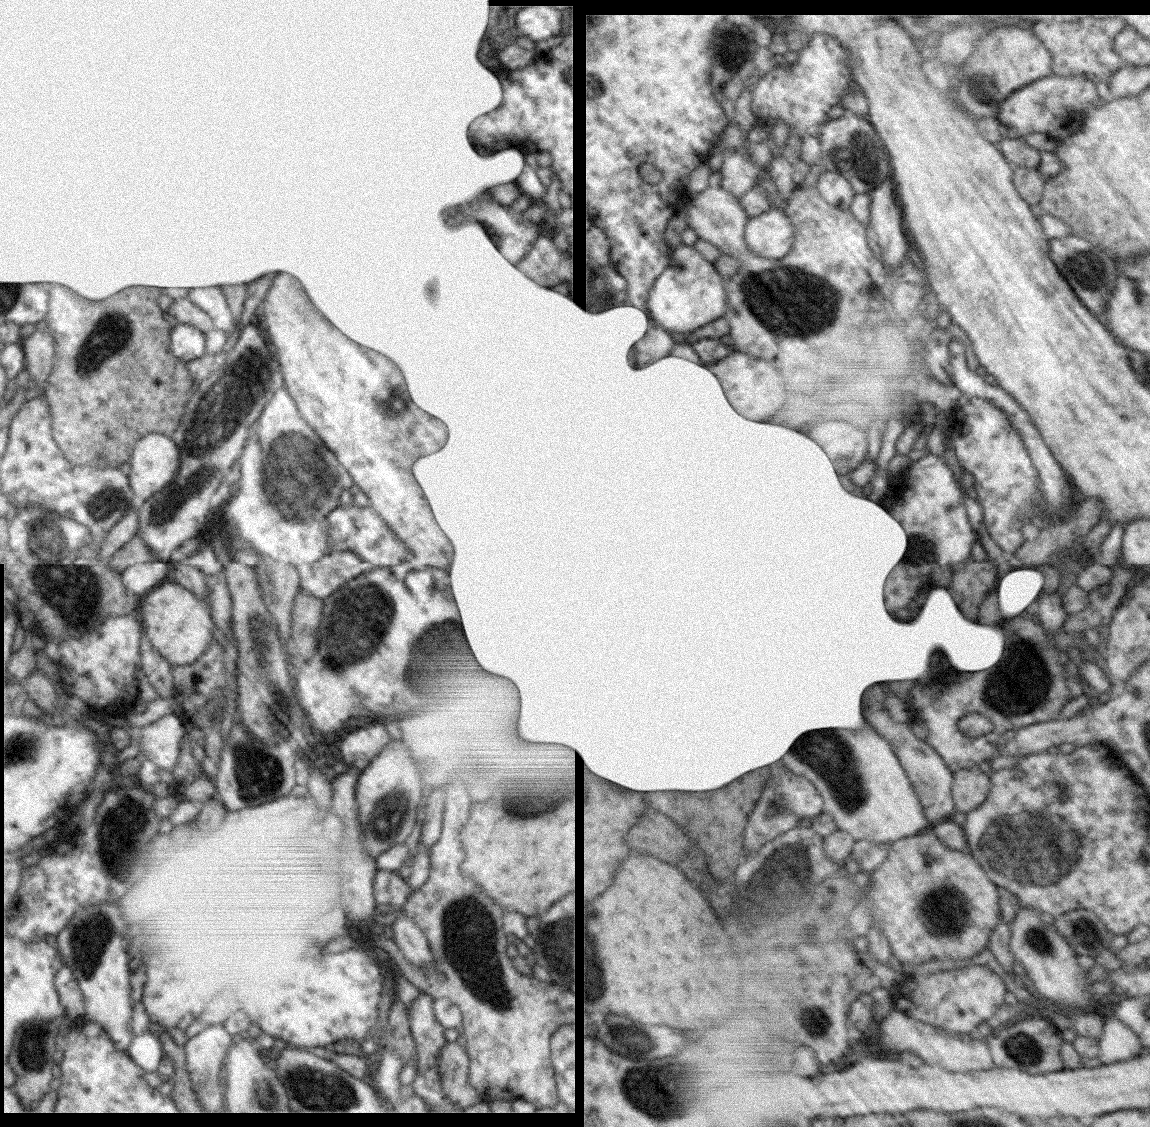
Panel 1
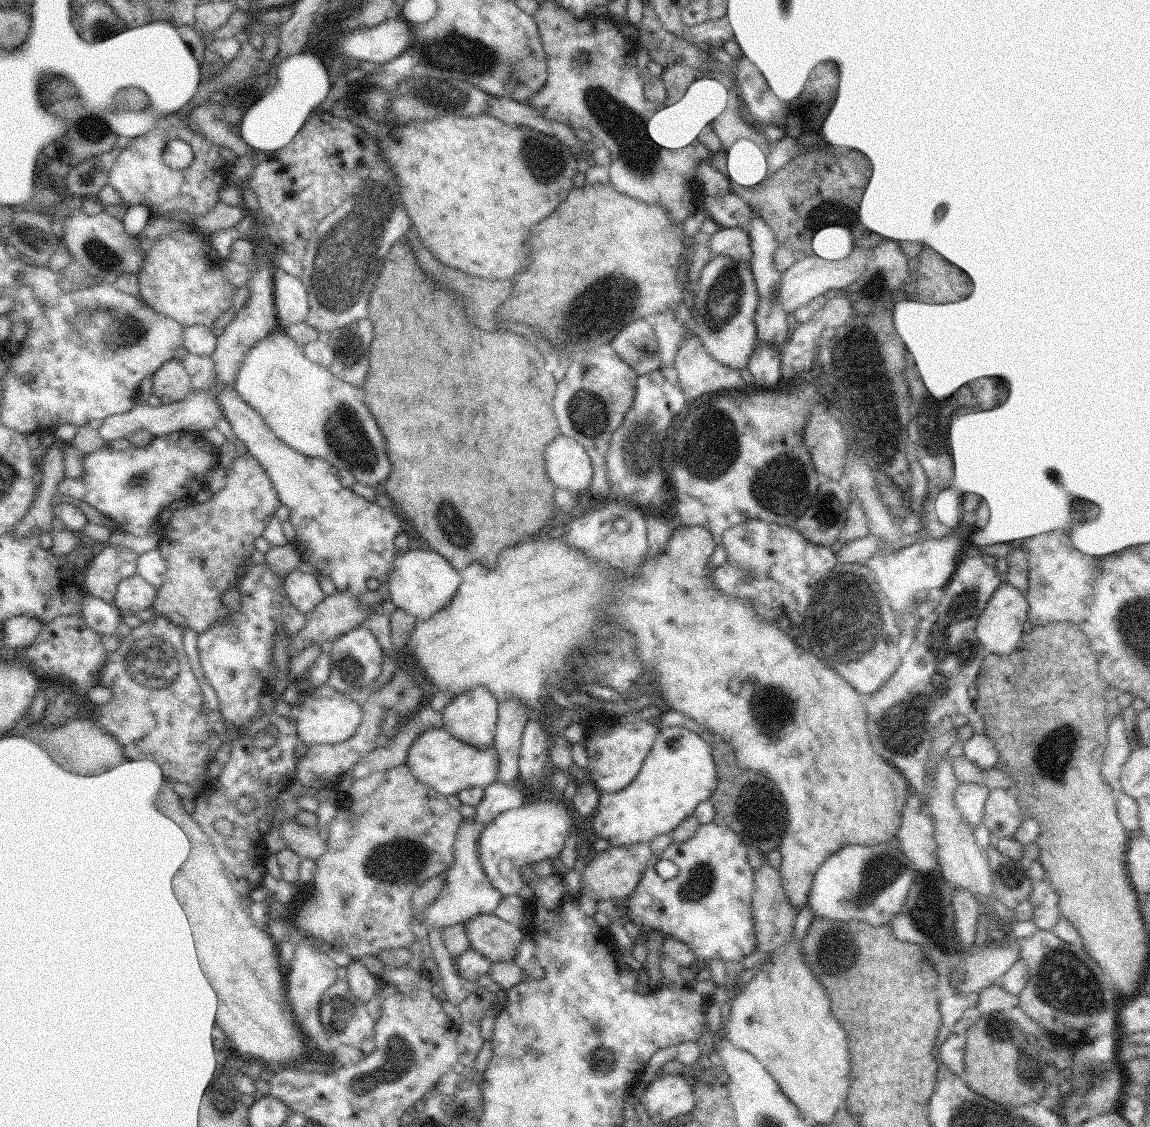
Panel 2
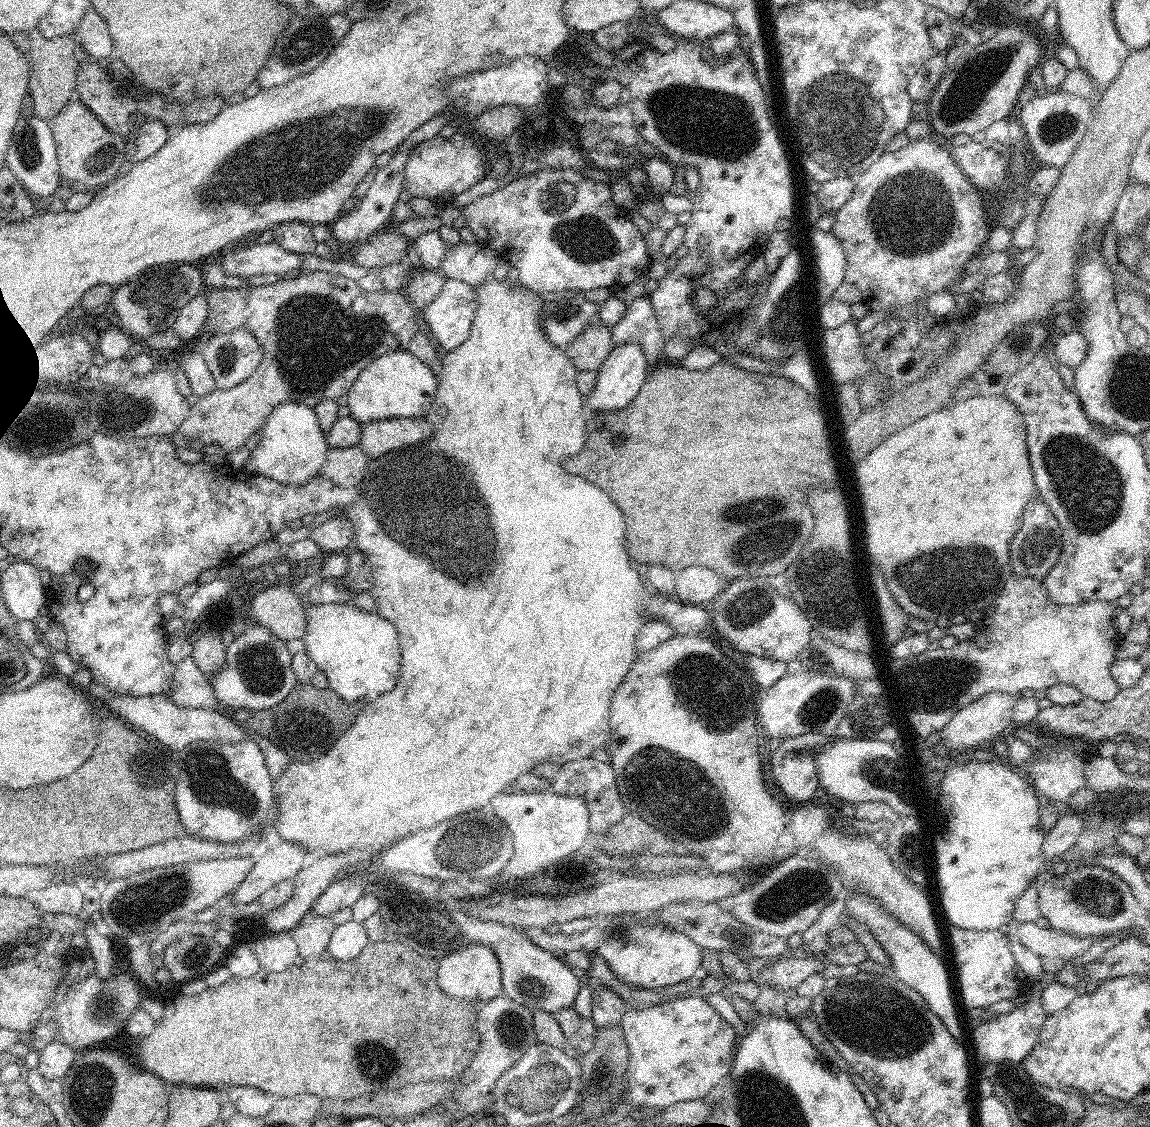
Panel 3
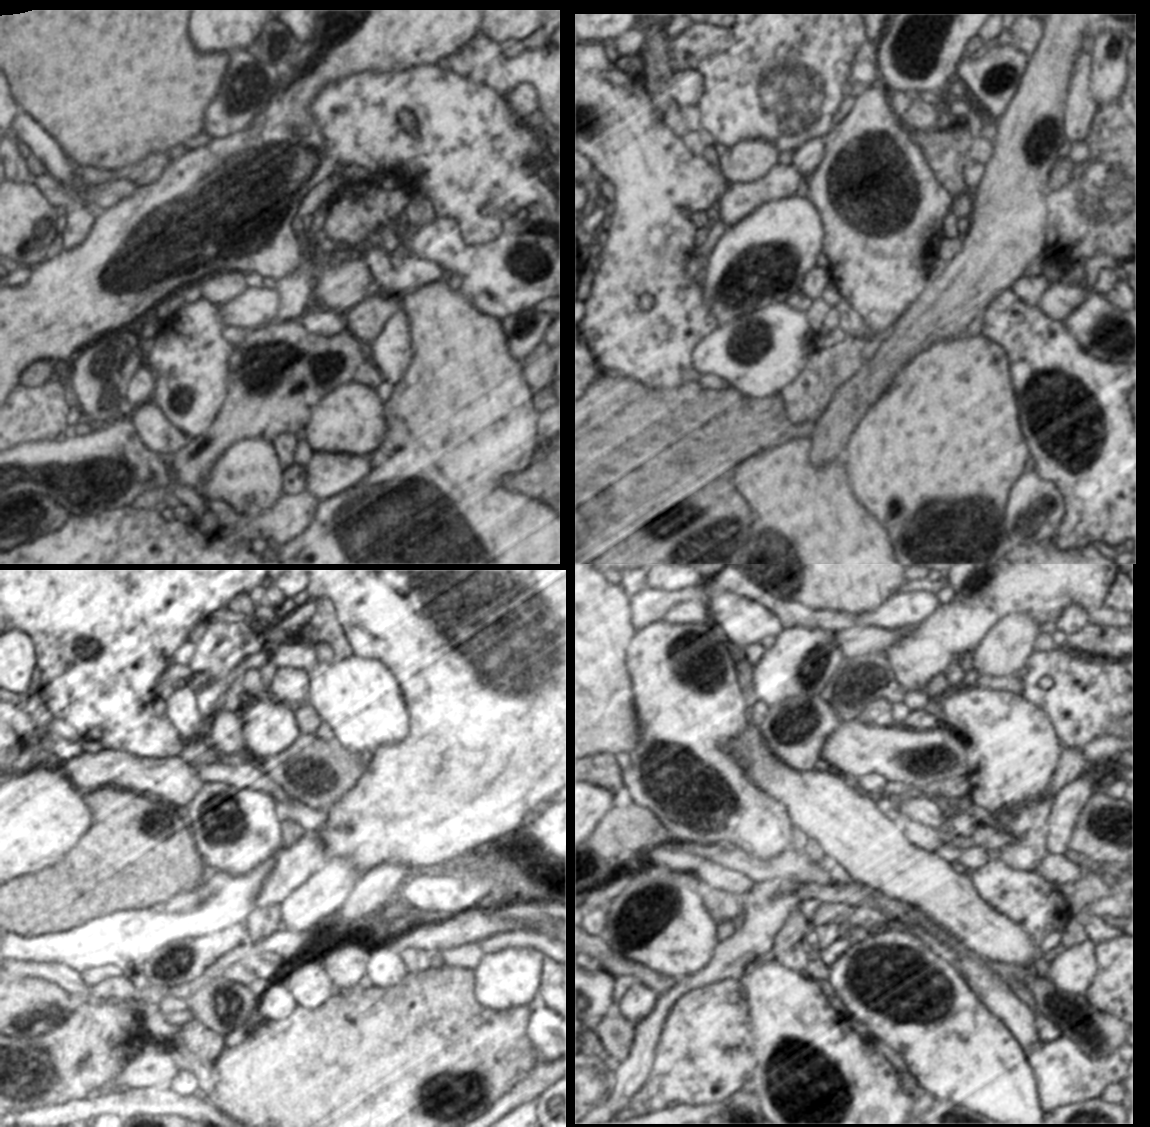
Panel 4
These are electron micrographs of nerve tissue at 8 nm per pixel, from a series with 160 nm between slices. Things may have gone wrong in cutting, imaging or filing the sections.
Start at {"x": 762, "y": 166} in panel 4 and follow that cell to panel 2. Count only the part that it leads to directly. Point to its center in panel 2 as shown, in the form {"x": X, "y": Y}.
{"x": 170, "y": 382}

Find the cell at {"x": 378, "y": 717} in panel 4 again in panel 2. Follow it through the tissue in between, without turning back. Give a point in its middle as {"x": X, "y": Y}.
{"x": 677, "y": 772}

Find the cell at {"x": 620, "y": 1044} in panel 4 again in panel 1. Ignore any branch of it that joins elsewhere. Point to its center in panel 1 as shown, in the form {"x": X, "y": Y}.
{"x": 135, "y": 556}

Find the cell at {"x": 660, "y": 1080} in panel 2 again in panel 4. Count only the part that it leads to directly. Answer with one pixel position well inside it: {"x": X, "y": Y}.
{"x": 13, "y": 656}

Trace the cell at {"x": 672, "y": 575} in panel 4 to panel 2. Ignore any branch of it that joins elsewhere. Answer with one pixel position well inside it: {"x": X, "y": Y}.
{"x": 567, "y": 463}

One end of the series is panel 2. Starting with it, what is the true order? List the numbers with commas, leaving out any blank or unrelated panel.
2, 1, 3, 4

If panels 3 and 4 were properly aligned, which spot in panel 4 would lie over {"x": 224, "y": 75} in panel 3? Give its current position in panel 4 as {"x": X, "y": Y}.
{"x": 147, "y": 134}

